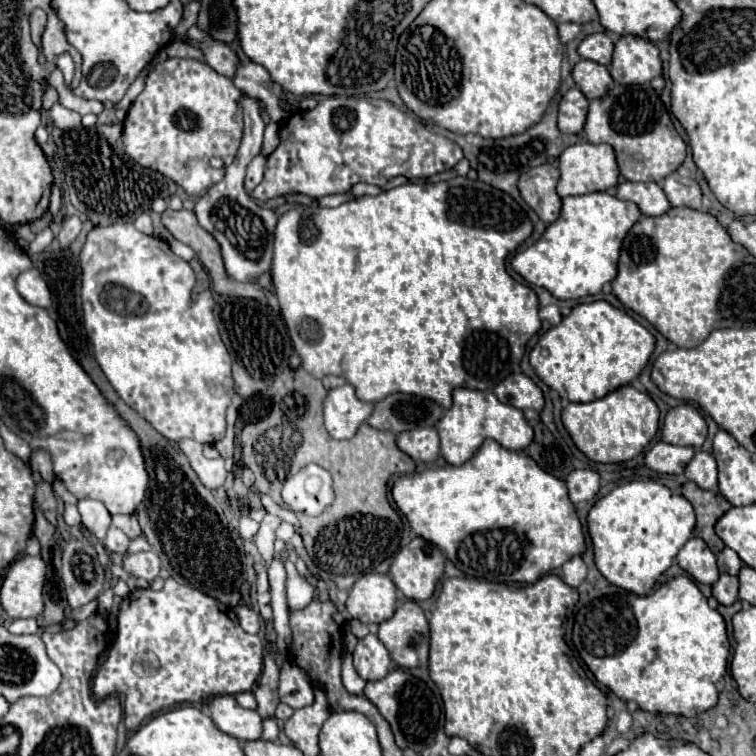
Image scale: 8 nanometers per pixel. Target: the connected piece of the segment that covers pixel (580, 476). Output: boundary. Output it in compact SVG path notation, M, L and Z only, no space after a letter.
M574 470L566 478L566 486L574 504L582 500L592 500L600 488L600 476L594 470Z

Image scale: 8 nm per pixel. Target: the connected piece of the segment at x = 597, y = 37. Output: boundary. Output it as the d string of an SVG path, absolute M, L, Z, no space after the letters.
M592 34L582 40L578 54L582 58L594 60L598 64L608 66L612 62L612 52L614 52L614 42L610 40L608 34Z

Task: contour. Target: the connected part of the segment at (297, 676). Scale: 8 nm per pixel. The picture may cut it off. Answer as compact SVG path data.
M286 662L280 668L280 702L296 708L304 708L310 706L314 702L314 688L310 684L310 680L306 678L304 670L300 670L298 666Z

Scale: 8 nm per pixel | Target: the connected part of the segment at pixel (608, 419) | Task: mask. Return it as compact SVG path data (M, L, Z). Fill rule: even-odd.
M622 386L608 396L588 404L568 404L562 412L562 422L570 432L578 450L590 460L616 464L638 456L658 432L660 410L658 404L634 386Z

